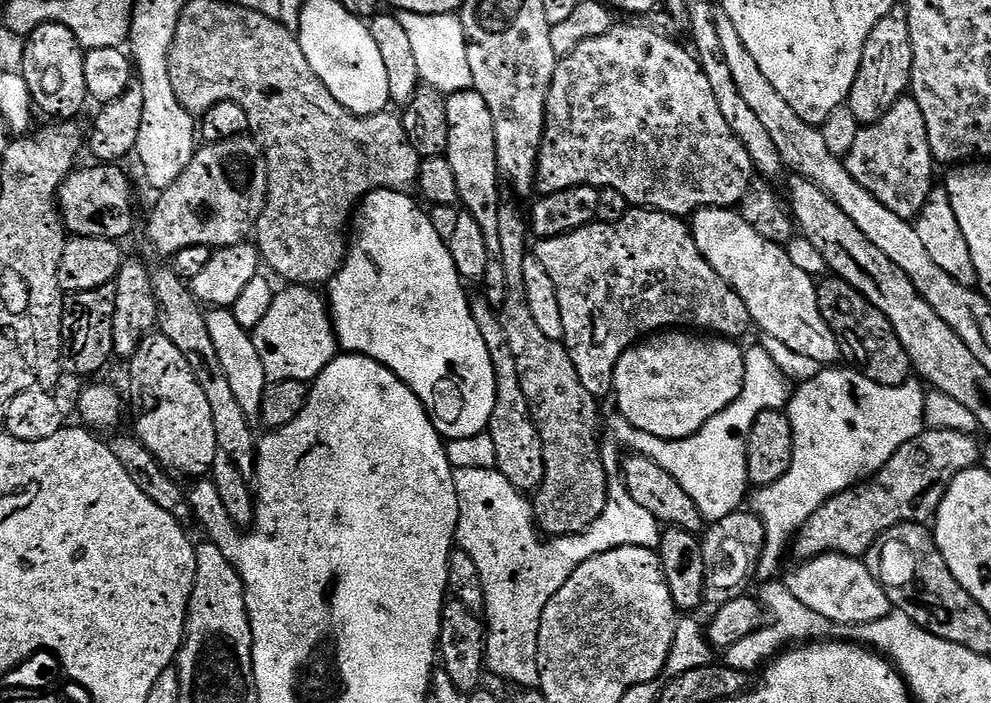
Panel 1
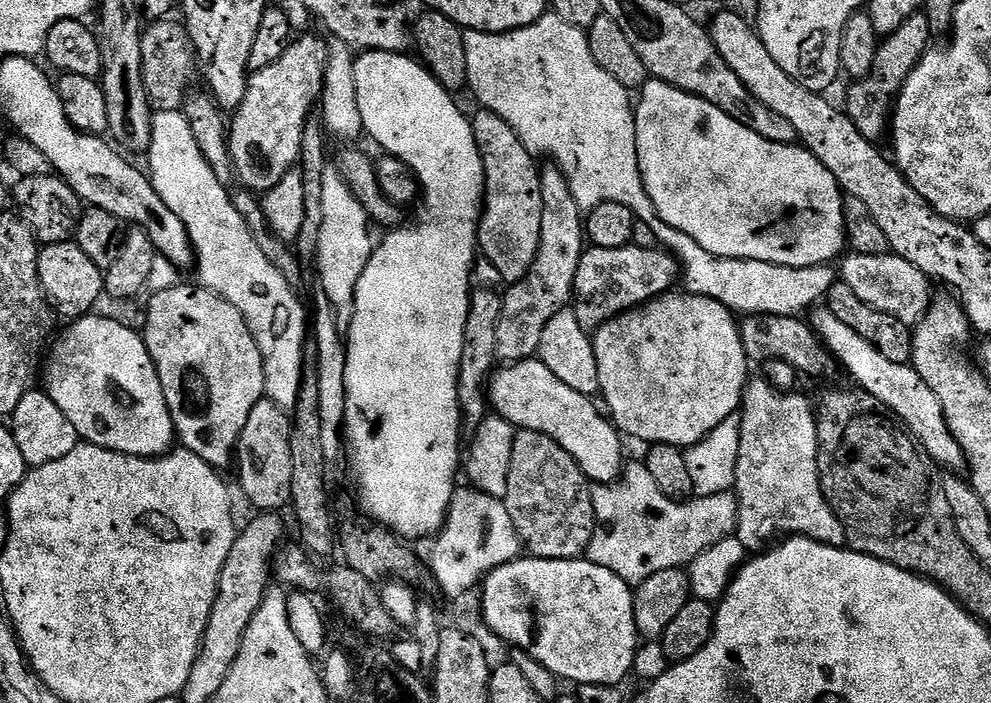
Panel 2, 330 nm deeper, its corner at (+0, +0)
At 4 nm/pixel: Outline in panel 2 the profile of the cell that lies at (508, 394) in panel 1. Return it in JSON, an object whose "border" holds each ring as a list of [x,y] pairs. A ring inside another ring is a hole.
{"border":[[[517,431],[514,438],[514,454],[510,462],[508,493],[503,498],[506,510],[514,522],[514,530],[520,535],[523,551],[538,560],[578,560],[587,553],[592,536],[597,530],[596,511],[592,505],[593,485],[574,458],[550,438],[537,432]]]}

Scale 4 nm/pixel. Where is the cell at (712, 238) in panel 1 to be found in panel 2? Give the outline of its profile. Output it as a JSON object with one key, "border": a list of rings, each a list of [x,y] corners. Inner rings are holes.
{"border":[[[827,310],[813,311],[810,323],[817,336],[820,337],[825,348],[836,357],[837,361],[853,376],[855,383],[869,392],[893,417],[899,418],[906,425],[909,435],[919,444],[925,455],[950,468],[963,465],[963,452],[955,438],[945,424],[945,415],[942,414],[941,403],[930,386],[922,382],[915,368],[908,364],[895,364],[890,358],[882,358],[874,346],[870,346],[861,336],[854,334],[850,326],[842,326],[838,318]]]}

